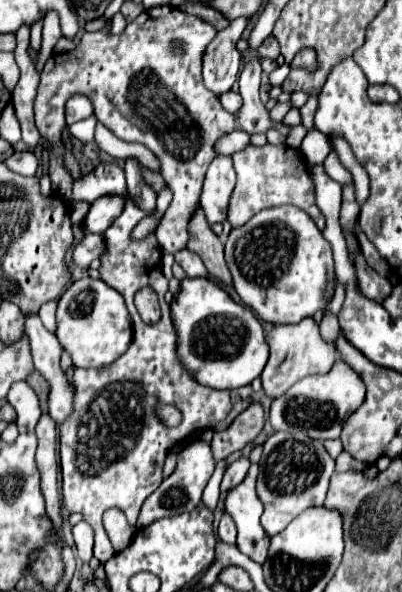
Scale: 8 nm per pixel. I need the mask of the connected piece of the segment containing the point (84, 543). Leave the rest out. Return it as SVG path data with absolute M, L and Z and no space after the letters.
M80 521L78 525L74 525L72 529L74 533L74 541L76 541L76 553L78 557L88 563L92 559L92 547L94 547L94 529L86 523L86 521Z

